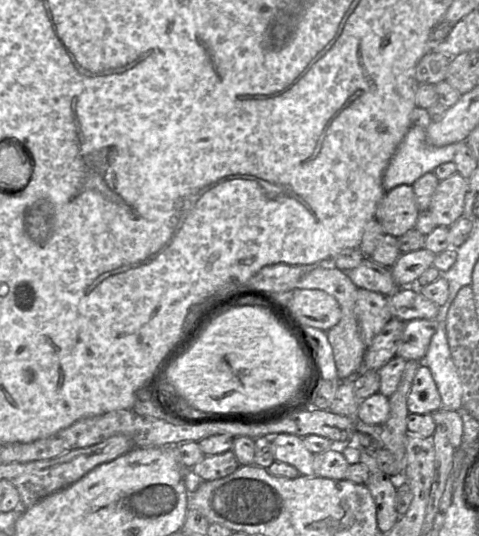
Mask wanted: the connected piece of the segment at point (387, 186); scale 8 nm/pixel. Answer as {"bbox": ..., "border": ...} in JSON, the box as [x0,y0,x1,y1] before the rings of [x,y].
{"bbox":[382,126,460,192],"border":[[[412,126],[399,144],[384,173],[382,181],[384,190],[387,192],[402,184],[412,186],[416,180],[426,173],[433,172],[439,165],[453,162],[460,143],[457,142],[442,147],[433,146],[427,142],[426,128]]]}

